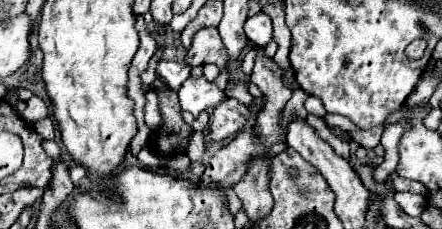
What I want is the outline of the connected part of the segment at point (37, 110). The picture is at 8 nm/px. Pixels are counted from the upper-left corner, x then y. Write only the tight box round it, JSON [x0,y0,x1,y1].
[22,96,48,124]

